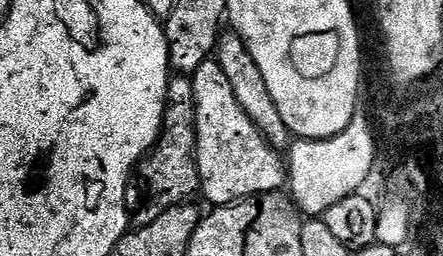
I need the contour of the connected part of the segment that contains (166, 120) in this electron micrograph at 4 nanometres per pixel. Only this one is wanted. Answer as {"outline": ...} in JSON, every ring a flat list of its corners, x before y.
{"outline":[[175,77,167,85,167,107,163,111,163,125,159,129,157,146,142,160,141,172,147,182,147,200,139,207,139,212,134,212,133,223,135,227,153,225,161,213,165,213,171,207,181,207,192,202,194,195,200,194,199,170,195,160,195,102,193,102,193,85,190,78]]}

